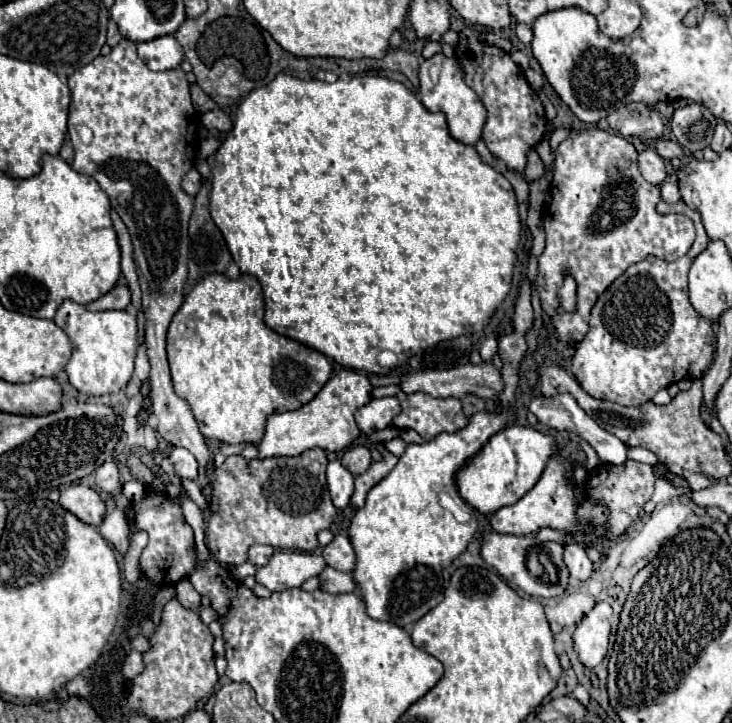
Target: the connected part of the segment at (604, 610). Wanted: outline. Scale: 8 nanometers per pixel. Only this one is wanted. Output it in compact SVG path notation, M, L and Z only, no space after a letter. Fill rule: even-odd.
M601 601L597 603L577 625L573 633L573 643L577 655L581 655L581 663L589 669L597 667L609 649L609 633L611 633L611 605Z

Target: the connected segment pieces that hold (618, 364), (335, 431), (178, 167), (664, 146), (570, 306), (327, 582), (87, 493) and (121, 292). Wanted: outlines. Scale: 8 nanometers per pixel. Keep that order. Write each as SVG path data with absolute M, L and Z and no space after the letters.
M679 199L677 203L659 201L657 211L659 213L671 213L673 211L673 213L687 215L695 223L695 229L697 229L697 237L695 237L693 247L689 249L687 255L679 257L673 263L667 263L663 259L649 255L639 263L633 263L621 277L617 277L605 289L605 293L599 295L595 307L591 309L589 333L577 345L577 351L575 351L573 361L571 361L571 369L573 369L575 379L579 381L579 385L589 395L593 395L595 399L613 401L613 403L627 405L627 407L637 407L637 405L651 401L651 397L659 389L665 389L665 387L669 387L681 379L691 381L691 379L703 377L703 373L713 363L713 355L715 355L713 323L709 323L709 319L701 319L701 315L697 315L697 311L693 311L693 305L689 303L689 291L687 291L689 267L691 267L695 255L699 255L709 243L709 237L705 233L703 223L701 223L701 215L697 211L693 211L691 207L687 207L683 199Z
M341 369L301 409L289 413L273 413L267 417L267 429L259 443L259 459L277 457L277 455L293 457L293 455L301 455L311 447L321 447L333 453L345 451L361 437L361 431L357 429L353 415L359 407L371 401L371 393L373 393L373 385L369 383L365 373Z
M121 39L113 51L103 57L95 57L89 65L75 71L69 77L71 107L69 107L69 139L75 149L73 169L77 173L93 177L99 187L107 193L113 211L119 213L129 229L135 247L135 267L143 291L143 313L145 313L145 341L147 355L151 363L151 399L153 411L159 419L157 433L169 445L181 445L189 449L199 467L211 465L211 451L201 435L193 411L185 399L177 397L173 391L173 381L169 373L169 363L165 355L165 335L167 327L183 303L183 287L187 281L187 223L193 209L193 199L181 189L183 175L195 165L195 131L199 125L199 115L191 105L189 81L181 69L171 71L151 71L135 51L135 43Z
M659 139L659 141L655 141L655 147L657 147L657 153L663 159L683 159L685 157L685 151L683 151L683 147L677 141Z
M565 277L563 287L559 289L559 297L561 297L561 311L575 311L575 281L571 277Z
M325 567L319 573L319 585L327 593L353 593L357 587L351 573L343 573L333 567Z
M71 485L63 489L59 505L65 507L69 513L77 515L77 519L81 519L83 523L89 523L93 527L97 527L105 515L105 503L101 501L101 497L93 489L83 485Z
M115 285L109 293L99 297L97 301L91 301L87 309L91 311L105 311L105 309L127 309L131 305L131 293L127 285Z

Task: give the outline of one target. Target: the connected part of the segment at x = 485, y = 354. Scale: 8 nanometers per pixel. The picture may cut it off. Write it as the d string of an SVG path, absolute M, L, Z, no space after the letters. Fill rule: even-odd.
M498 336L486 338L480 347L480 355L484 362L491 362L498 351Z

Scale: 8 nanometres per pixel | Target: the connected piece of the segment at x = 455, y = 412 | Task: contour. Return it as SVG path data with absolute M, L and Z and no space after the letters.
M413 393L405 397L401 409L393 425L397 429L413 429L425 441L435 439L439 433L455 433L469 423L457 397L433 399L425 393Z

